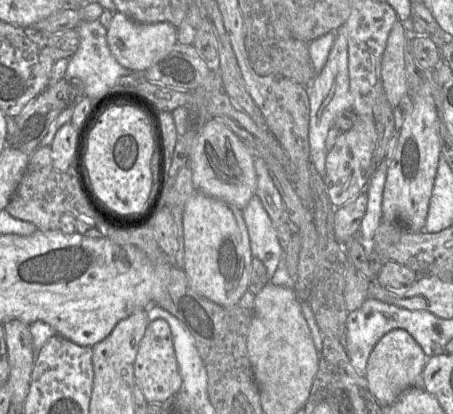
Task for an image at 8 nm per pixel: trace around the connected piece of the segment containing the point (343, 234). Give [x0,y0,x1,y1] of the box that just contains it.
[334,192,367,243]

